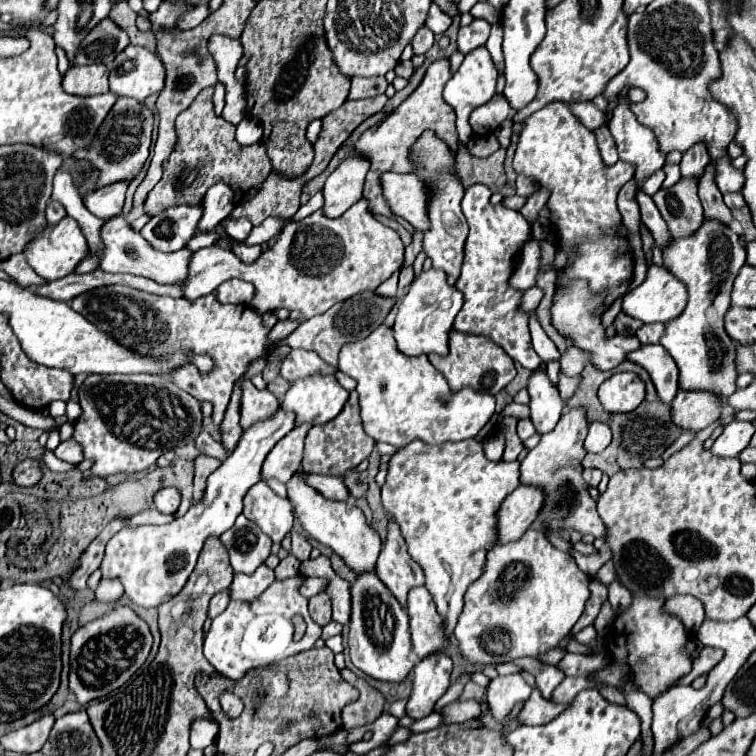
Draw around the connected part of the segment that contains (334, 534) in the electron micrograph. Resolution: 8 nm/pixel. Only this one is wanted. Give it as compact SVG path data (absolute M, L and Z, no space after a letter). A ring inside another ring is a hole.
M299 469L293 475L293 481L287 481L285 487L287 487L287 499L291 501L293 511L299 519L299 523L303 525L303 529L307 531L307 535L317 539L319 543L331 547L355 573L373 571L377 555L381 551L381 539L365 523L363 511L353 503L343 503L343 501L333 501L333 499L321 497L321 493L317 493L317 489L307 485L305 477L307 477L307 473L303 469Z

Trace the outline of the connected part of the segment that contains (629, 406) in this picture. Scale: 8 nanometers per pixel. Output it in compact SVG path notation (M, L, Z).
M615 373L599 387L599 401L607 413L635 411L645 399L645 383L635 373Z

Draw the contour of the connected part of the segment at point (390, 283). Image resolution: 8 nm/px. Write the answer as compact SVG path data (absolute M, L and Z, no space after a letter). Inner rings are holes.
M400 270L393 273L393 275L389 279L383 282L376 289L376 293L383 297L396 299L399 273L400 273Z

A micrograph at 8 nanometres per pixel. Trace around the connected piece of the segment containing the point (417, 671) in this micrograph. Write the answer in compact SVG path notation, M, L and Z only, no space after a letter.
M447 651L433 653L421 659L413 669L413 693L407 703L407 713L415 719L423 719L433 711L435 701L447 691L449 675L453 669L451 655Z

